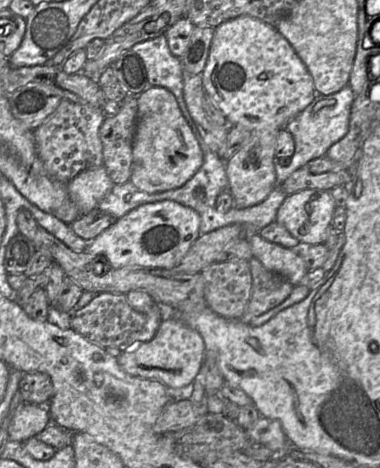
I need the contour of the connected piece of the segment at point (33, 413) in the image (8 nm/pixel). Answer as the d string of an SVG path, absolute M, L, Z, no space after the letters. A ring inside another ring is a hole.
M24 403L14 412L9 423L9 440L24 443L40 433L49 422L50 415L45 406Z

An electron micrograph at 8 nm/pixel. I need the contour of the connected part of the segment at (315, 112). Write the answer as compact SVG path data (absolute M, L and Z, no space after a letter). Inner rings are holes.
M347 84L340 91L330 95L315 95L313 101L297 116L289 120L285 129L289 131L295 141L295 151L287 166L275 162L277 183L283 183L294 171L316 158L326 155L328 149L342 139L348 132L350 111L356 95Z

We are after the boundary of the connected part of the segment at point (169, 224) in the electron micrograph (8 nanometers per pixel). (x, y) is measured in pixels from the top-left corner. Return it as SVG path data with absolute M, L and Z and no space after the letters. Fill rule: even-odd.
M174 200L142 204L89 241L85 252L103 256L115 269L127 266L171 269L200 236L200 214Z

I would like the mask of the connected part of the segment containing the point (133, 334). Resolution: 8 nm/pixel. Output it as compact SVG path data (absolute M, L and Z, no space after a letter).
M99 293L86 306L71 312L71 328L90 342L103 348L112 346L125 352L136 345L150 341L163 318L156 303L148 312L138 312L127 302L126 294Z

